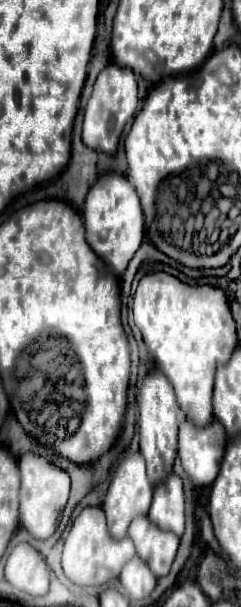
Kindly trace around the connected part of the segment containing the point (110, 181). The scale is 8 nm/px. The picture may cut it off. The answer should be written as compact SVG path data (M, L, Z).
M103 173L91 185L85 205L83 205L83 223L87 231L87 243L95 253L117 273L121 275L127 269L127 263L139 249L143 241L143 211L135 187L121 173Z

